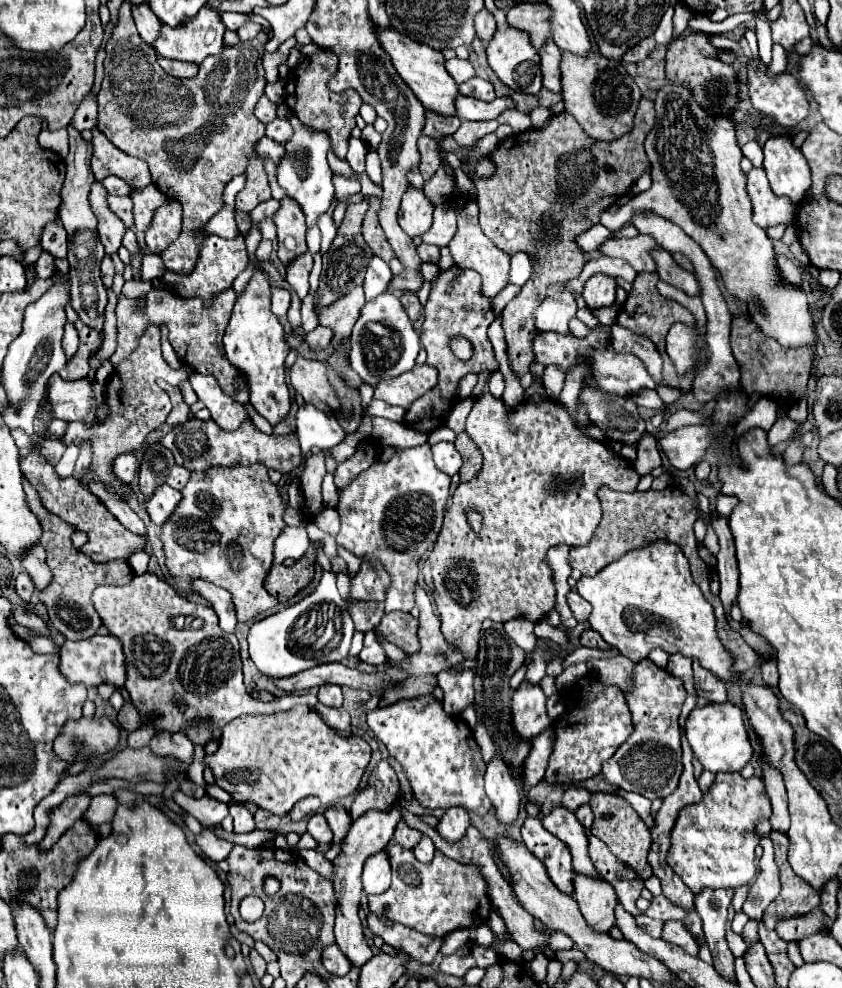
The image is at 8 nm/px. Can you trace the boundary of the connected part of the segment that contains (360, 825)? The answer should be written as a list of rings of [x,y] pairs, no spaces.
[[[396,799],[388,811],[374,811],[372,809],[372,811],[366,811],[362,817],[358,817],[352,823],[352,831],[348,831],[348,835],[344,839],[344,851],[332,861],[332,863],[336,863],[336,883],[332,883],[332,885],[334,885],[334,891],[336,891],[336,899],[338,899],[334,935],[336,935],[336,941],[338,941],[336,945],[350,959],[352,967],[360,967],[368,959],[374,957],[374,953],[370,951],[370,947],[368,947],[368,943],[362,935],[362,923],[360,923],[360,917],[358,917],[360,895],[362,895],[362,881],[360,881],[362,867],[364,867],[364,861],[372,853],[382,851],[388,845],[388,841],[392,839],[394,827],[402,819],[400,809],[402,809],[402,803],[400,803],[400,799]]]

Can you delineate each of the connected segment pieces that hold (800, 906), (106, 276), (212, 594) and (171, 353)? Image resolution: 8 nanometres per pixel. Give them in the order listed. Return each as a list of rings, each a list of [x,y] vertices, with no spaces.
[[[772,831],[770,839],[774,843],[774,853],[776,853],[776,863],[780,869],[780,881],[782,881],[782,891],[776,897],[774,903],[768,905],[764,911],[764,925],[768,929],[774,929],[776,919],[780,917],[796,917],[812,911],[814,907],[820,905],[820,895],[812,891],[794,871],[788,867],[786,861],[786,851],[788,851],[788,837],[780,831]]]
[[[106,255],[104,259],[102,259],[102,281],[104,281],[104,287],[108,289],[108,287],[112,287],[112,279],[114,279],[114,265],[112,265],[112,259],[110,259],[110,255]]]
[[[196,579],[196,583],[192,583],[192,587],[196,587],[196,593],[202,595],[204,599],[210,601],[212,609],[216,611],[218,619],[220,619],[220,627],[226,633],[234,633],[236,631],[236,611],[234,611],[234,603],[228,595],[228,591],[220,589],[220,587],[212,587],[212,583],[204,583],[200,579]]]
[[[162,325],[159,329],[161,332],[161,349],[164,360],[173,369],[181,368],[183,362],[179,359],[168,340],[168,328]]]

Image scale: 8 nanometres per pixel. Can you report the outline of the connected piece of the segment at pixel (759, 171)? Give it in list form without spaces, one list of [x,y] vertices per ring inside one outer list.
[[[754,167],[748,173],[748,195],[754,207],[754,223],[758,223],[762,229],[780,223],[792,223],[794,203],[786,197],[778,197],[772,193],[770,183],[766,179],[766,171],[762,167]]]

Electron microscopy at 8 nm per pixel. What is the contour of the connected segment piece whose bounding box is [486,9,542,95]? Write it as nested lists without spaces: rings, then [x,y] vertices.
[[[496,9],[494,13],[498,31],[492,39],[492,43],[488,45],[486,53],[488,53],[488,65],[490,69],[496,73],[496,77],[512,91],[520,91],[526,95],[536,95],[542,89],[542,75],[540,75],[540,57],[536,53],[536,49],[530,45],[528,33],[522,33],[518,29],[508,27],[506,23],[506,13],[502,9]]]

